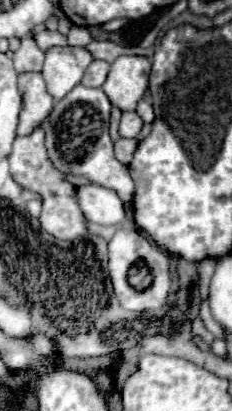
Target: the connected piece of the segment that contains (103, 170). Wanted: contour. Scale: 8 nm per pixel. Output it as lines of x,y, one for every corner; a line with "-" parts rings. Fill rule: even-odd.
77,84
63,100
53,106
49,118
43,122
45,148
55,170
105,186
117,192
119,198
129,204
133,200
135,188
127,166
123,166
113,154
113,142
109,136
109,112
111,104
101,88
87,88
83,84

